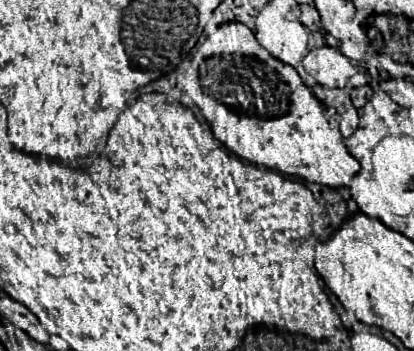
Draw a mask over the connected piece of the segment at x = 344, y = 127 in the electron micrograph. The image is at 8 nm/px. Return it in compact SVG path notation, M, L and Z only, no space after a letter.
M350 108L346 110L342 116L340 116L340 134L350 136L352 132L356 132L360 128L360 114L356 108Z

